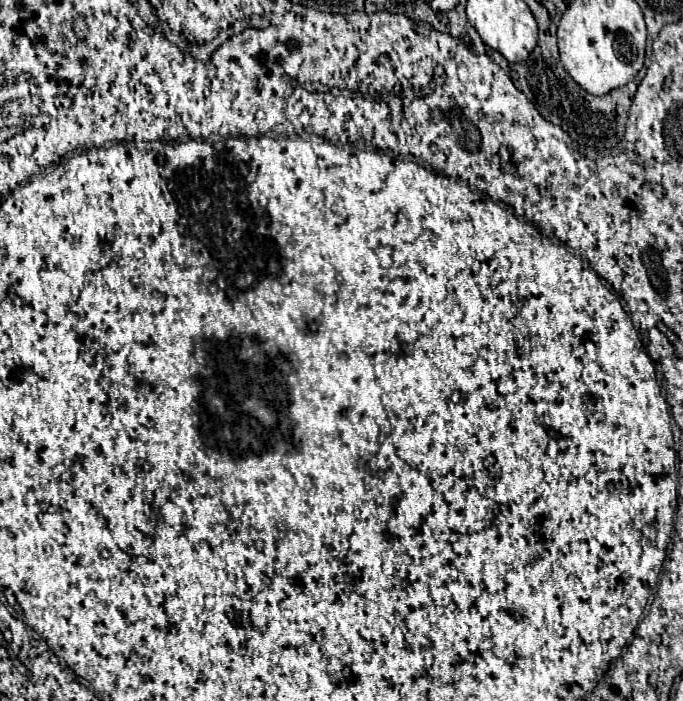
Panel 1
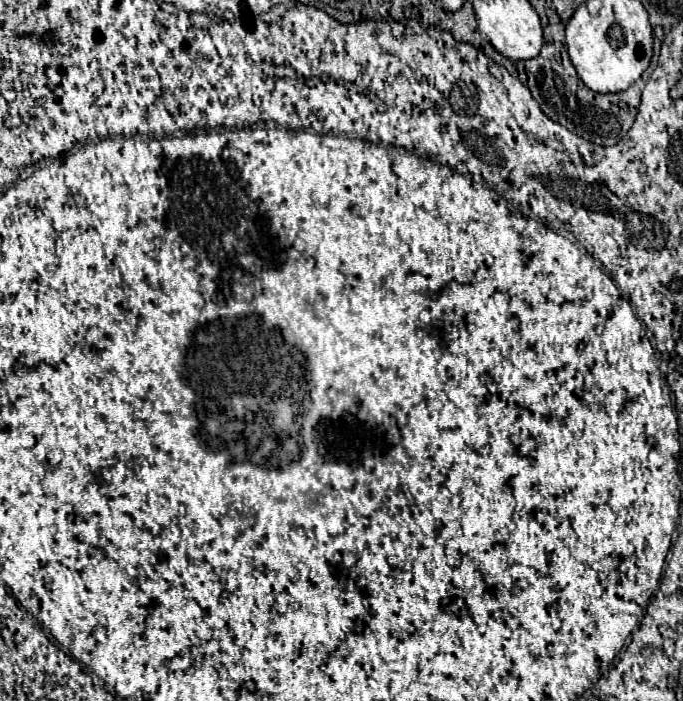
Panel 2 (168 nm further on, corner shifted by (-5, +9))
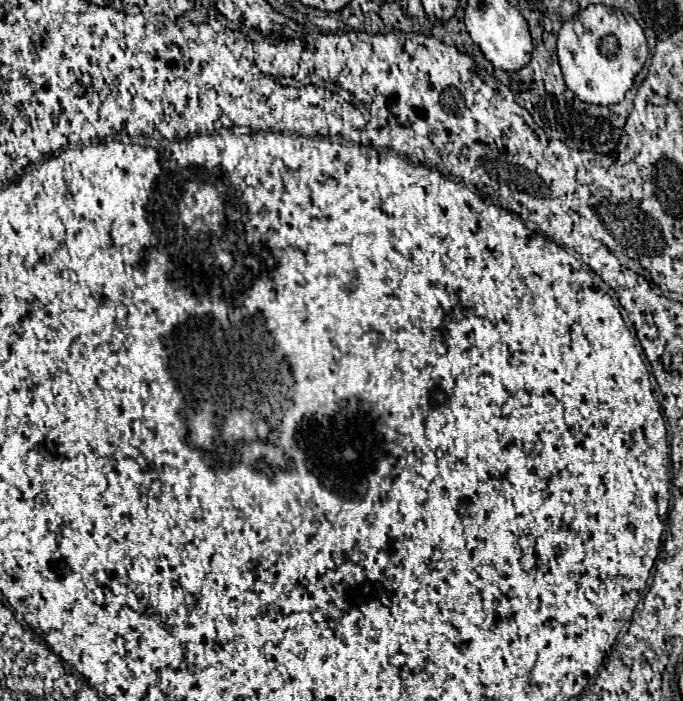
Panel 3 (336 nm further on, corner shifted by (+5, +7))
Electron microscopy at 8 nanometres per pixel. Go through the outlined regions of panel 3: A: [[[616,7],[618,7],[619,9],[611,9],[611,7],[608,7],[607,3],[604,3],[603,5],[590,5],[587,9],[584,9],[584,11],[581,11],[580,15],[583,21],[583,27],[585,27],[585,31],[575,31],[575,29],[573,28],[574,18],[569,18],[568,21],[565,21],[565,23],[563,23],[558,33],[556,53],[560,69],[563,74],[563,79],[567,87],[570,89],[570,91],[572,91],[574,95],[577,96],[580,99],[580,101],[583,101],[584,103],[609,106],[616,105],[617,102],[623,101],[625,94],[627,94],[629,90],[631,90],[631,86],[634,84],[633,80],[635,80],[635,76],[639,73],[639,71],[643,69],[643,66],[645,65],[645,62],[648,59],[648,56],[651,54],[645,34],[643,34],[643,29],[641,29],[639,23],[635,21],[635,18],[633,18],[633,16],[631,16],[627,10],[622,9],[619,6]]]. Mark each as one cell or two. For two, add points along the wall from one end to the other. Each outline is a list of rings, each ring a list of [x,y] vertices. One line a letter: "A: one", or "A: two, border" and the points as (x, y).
A: one

